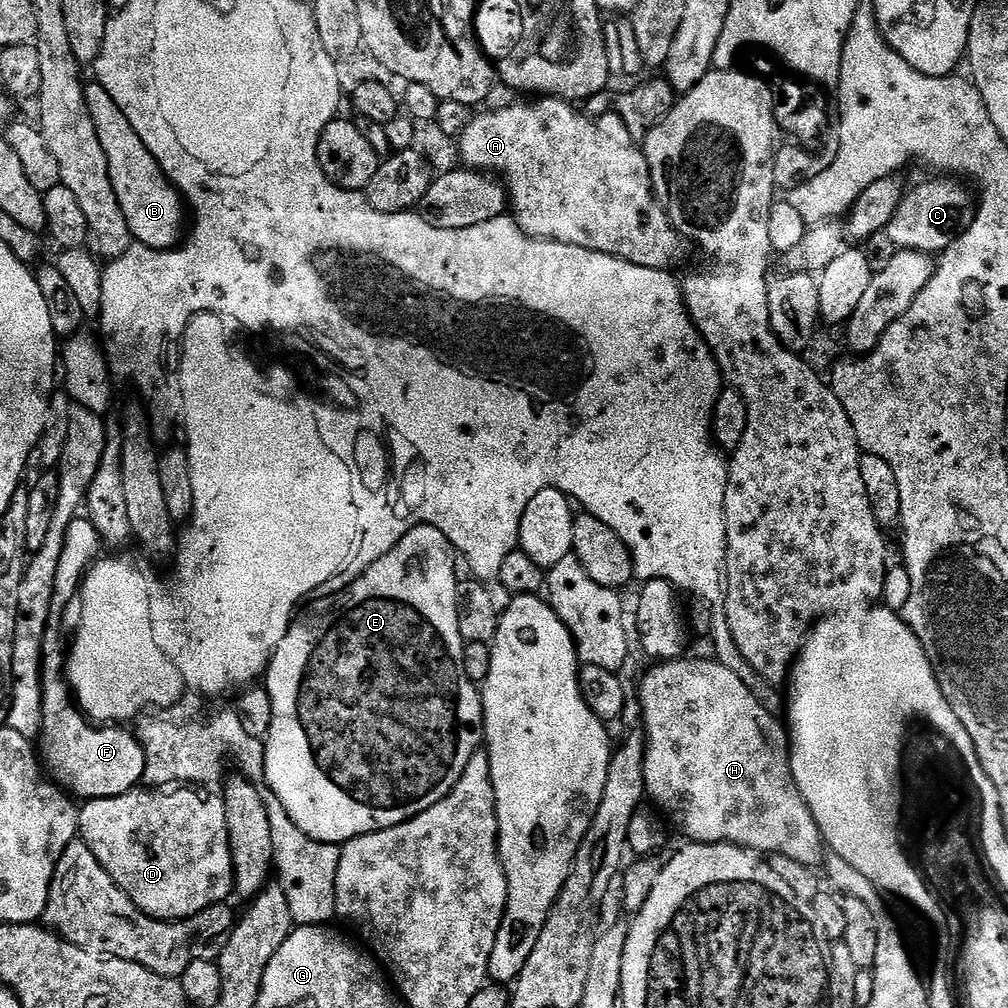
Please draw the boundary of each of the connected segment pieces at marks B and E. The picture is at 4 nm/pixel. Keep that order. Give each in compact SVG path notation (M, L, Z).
M95 82L85 83L84 97L90 122L94 122L98 142L106 154L106 166L114 194L118 194L118 206L122 206L122 214L126 214L126 226L130 226L133 241L161 250L177 247L186 232L186 205L180 193L166 179L154 154L150 154L142 138L134 134L134 126L130 126L126 114L114 106L114 98L106 94L104 87Z
M432 524L418 525L406 534L406 538L402 538L402 542L398 542L398 546L394 546L394 550L381 555L367 565L361 571L360 576L348 588L337 591L334 596L327 602L328 604L320 604L313 612L308 612L304 617L293 619L292 627L288 629L286 638L282 638L282 642L276 648L276 652L272 656L272 660L268 663L268 671L266 673L266 689L269 694L270 702L273 704L273 720L269 727L269 732L264 740L264 757L266 758L266 784L270 786L270 790L274 790L274 794L278 794L278 802L282 802L282 806L286 806L286 814L290 814L292 821L302 829L310 838L321 840L324 844L339 844L341 846L348 841L365 836L371 832L381 832L387 828L393 828L399 824L404 824L408 820L413 820L418 814L422 814L426 810L430 810L438 802L442 802L455 788L458 782L463 778L466 766L470 766L470 762L474 758L474 754L481 751L482 741L484 739L484 701L482 699L481 689L466 674L466 666L464 665L464 646L466 641L462 638L460 627L458 626L458 614L460 613L460 601L458 599L458 579L456 580L456 564L452 561L454 557L454 549L448 540L442 534L442 530L438 530Z

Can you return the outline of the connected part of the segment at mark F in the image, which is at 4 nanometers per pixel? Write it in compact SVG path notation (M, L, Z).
M77 518L70 524L66 532L65 549L58 563L58 575L54 577L54 598L48 623L48 631L52 634L44 640L38 675L41 690L38 748L42 753L43 767L65 792L84 802L114 798L133 791L143 781L146 766L144 746L133 733L131 736L123 732L120 726L97 726L80 711L72 685L66 679L66 648L60 645L56 637L56 631L64 620L64 611L71 606L75 596L77 599L84 577L101 555L100 548L102 541L98 530L94 530L87 518Z

